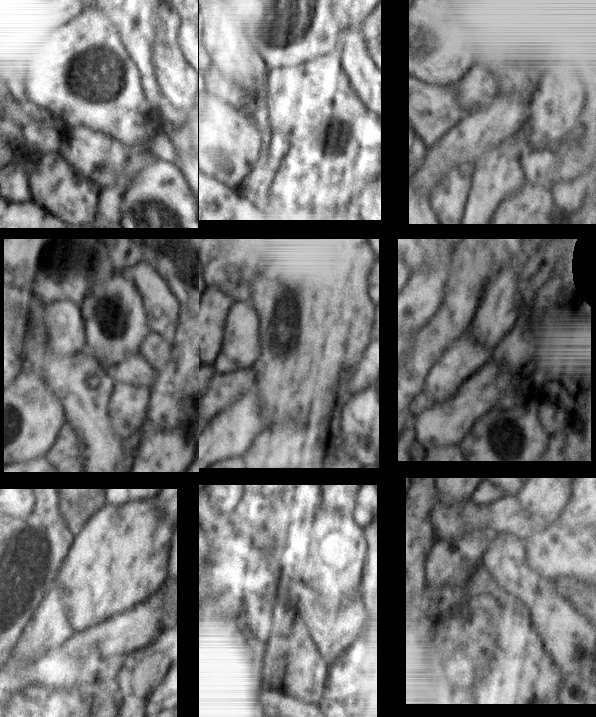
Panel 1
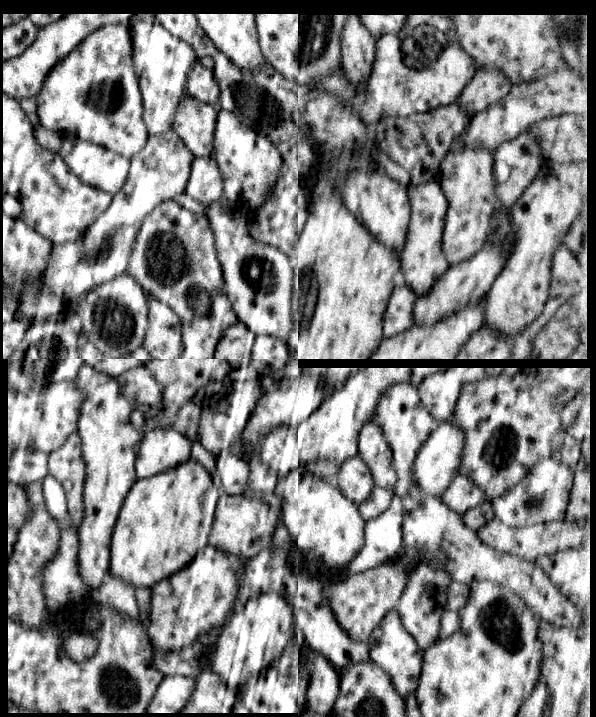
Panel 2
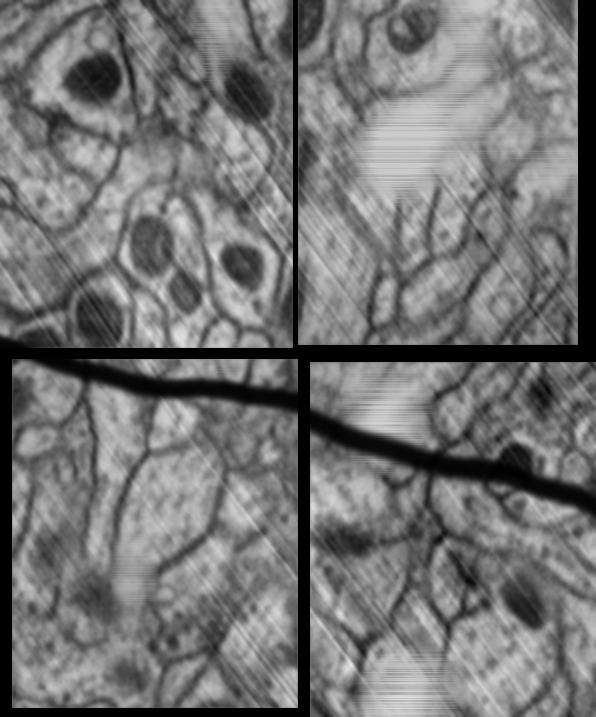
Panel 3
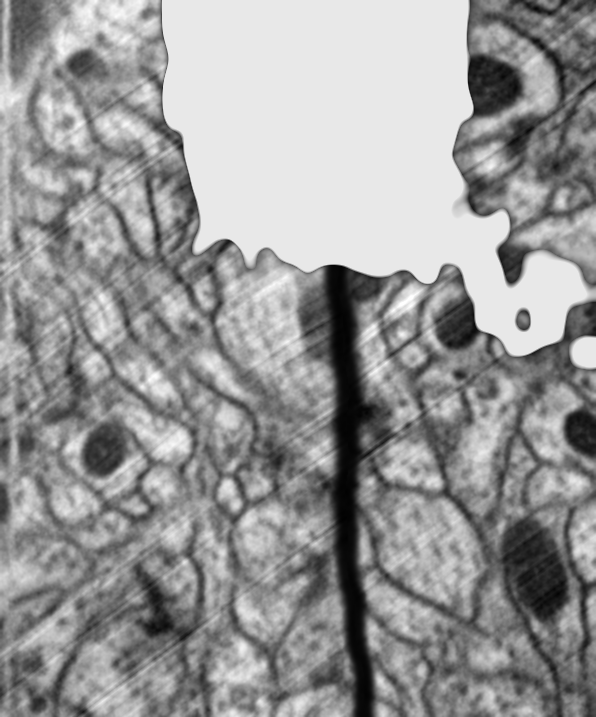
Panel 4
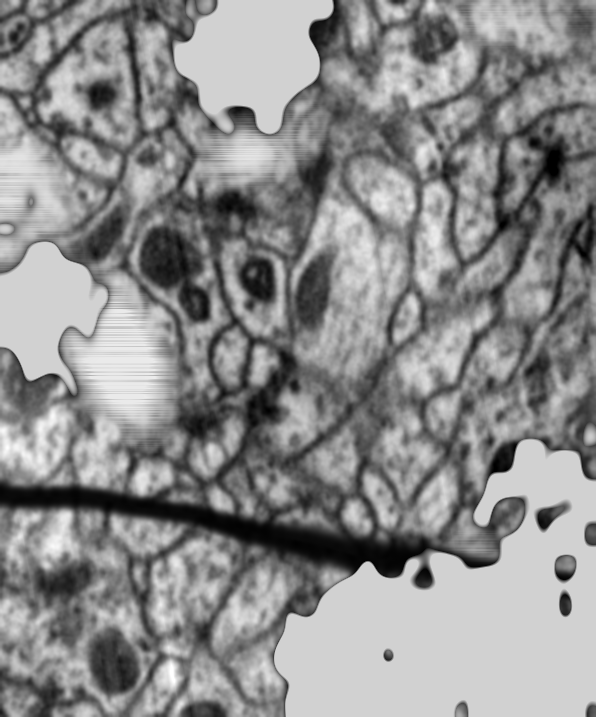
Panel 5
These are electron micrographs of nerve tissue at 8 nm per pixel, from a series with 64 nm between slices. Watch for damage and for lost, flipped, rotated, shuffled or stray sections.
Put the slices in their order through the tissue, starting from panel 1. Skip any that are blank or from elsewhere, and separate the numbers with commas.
1, 4, 3, 2, 5

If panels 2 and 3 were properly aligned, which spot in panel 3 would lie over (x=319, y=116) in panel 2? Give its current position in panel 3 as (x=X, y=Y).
(x=308, y=98)

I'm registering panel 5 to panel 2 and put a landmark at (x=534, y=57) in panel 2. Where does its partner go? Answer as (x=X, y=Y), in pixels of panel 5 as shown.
(x=543, y=48)

